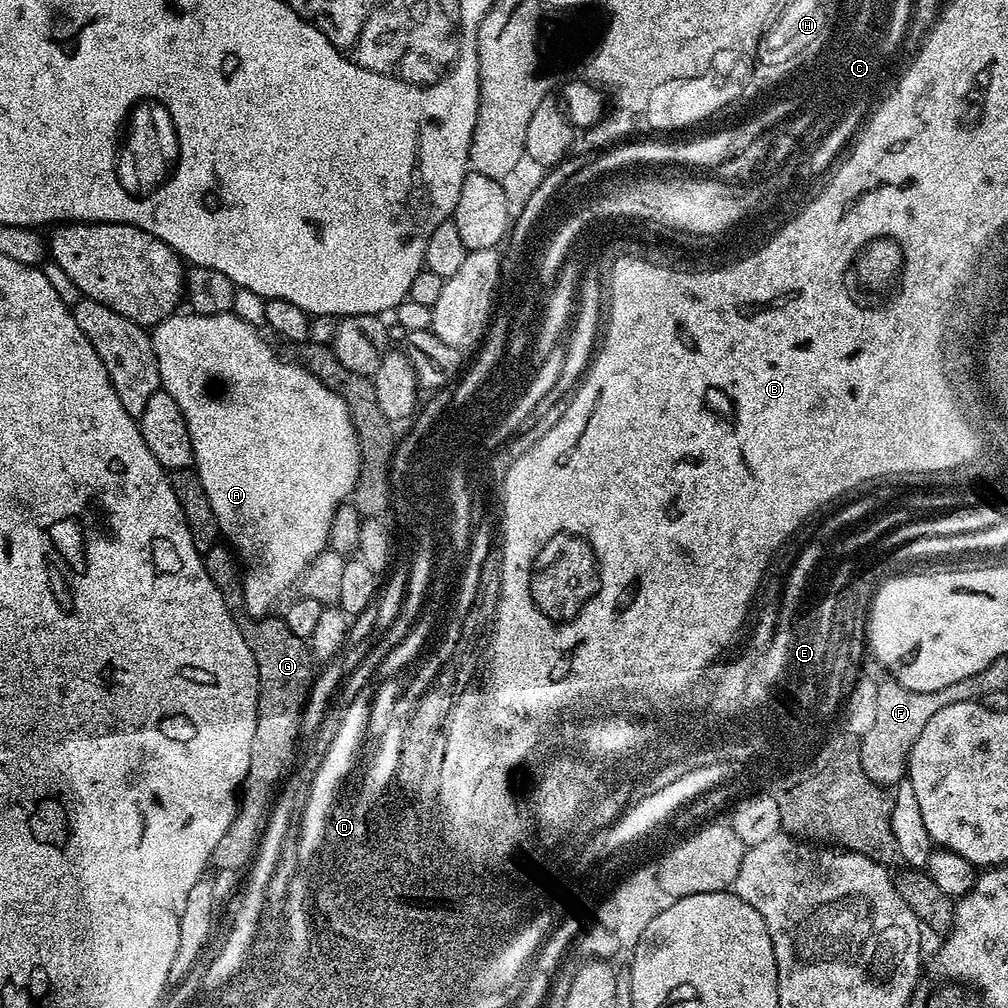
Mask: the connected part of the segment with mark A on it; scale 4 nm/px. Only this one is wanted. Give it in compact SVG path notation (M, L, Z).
M232 312L210 314L209 316L180 315L173 314L166 317L150 332L154 354L158 358L160 386L163 391L170 394L170 398L174 398L174 402L178 402L178 410L182 410L182 418L186 418L186 430L192 443L192 458L196 473L198 478L202 478L202 487L206 490L206 498L210 498L210 506L214 509L214 518L218 518L221 537L227 541L242 565L243 611L249 617L264 618L271 613L268 611L275 606L276 599L291 584L293 587L314 562L314 558L318 558L321 552L329 547L330 522L334 518L336 509L345 503L356 490L356 479L360 473L358 438L346 402L342 402L342 398L338 398L338 394L334 394L334 390L322 386L322 382L318 382L318 378L314 378L314 374L310 374L307 368L296 362L291 364L290 361L276 356L275 350L259 336L260 332L251 324Z

